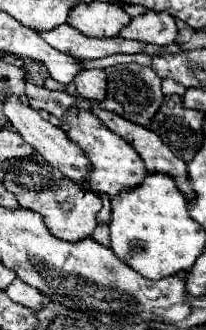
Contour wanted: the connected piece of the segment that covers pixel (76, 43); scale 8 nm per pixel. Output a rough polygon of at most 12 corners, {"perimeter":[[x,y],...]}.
{"perimeter":[[68,23],[38,31],[56,51],[76,59],[140,53],[142,43],[86,37]]}

